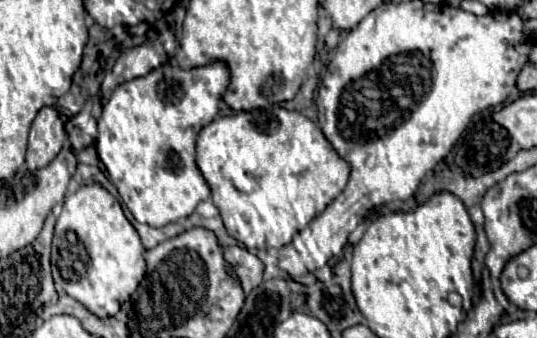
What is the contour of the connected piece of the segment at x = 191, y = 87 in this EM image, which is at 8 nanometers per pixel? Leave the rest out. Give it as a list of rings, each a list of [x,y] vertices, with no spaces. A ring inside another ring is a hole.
[[[220,61],[210,63],[210,65],[204,65],[204,67],[188,69],[188,71],[180,69],[178,65],[172,67],[172,65],[166,63],[166,65],[162,65],[162,67],[154,69],[154,71],[150,71],[150,73],[144,75],[144,77],[136,77],[136,79],[132,79],[132,81],[126,81],[126,83],[122,83],[122,85],[118,85],[118,87],[114,89],[112,97],[108,99],[108,103],[103,104],[102,115],[98,121],[96,151],[100,161],[102,161],[102,163],[106,165],[106,169],[108,169],[108,179],[112,179],[112,183],[116,185],[116,189],[118,189],[118,193],[120,193],[124,205],[130,209],[130,213],[134,215],[134,219],[136,219],[138,223],[146,223],[146,225],[150,225],[150,227],[164,227],[164,225],[168,225],[168,223],[174,223],[174,221],[178,221],[178,219],[182,219],[182,217],[192,215],[194,209],[196,209],[196,205],[198,205],[200,201],[204,201],[204,199],[210,197],[210,187],[208,187],[206,179],[202,177],[202,173],[200,173],[200,169],[198,169],[198,165],[196,165],[194,145],[196,145],[196,137],[198,137],[200,129],[206,127],[206,125],[216,117],[216,113],[218,113],[218,103],[220,103],[220,99],[222,99],[222,93],[224,93],[226,87],[228,87],[228,81],[230,81],[228,67],[226,67],[224,63],[220,63]]]

